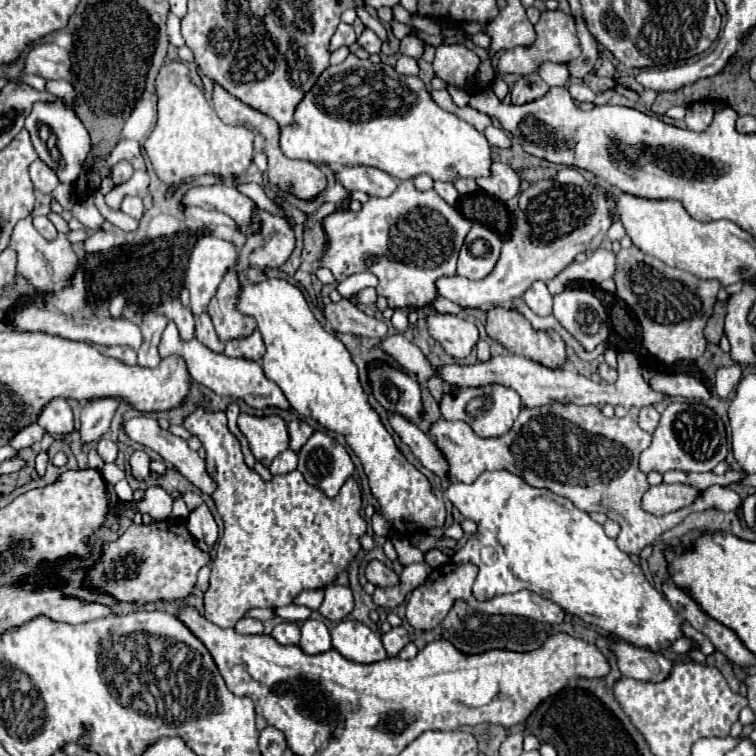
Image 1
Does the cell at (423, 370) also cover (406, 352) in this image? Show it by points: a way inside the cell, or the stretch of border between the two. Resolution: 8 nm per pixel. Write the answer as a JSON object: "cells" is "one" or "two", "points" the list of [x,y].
{"cells":"one","points":[[413,364]]}

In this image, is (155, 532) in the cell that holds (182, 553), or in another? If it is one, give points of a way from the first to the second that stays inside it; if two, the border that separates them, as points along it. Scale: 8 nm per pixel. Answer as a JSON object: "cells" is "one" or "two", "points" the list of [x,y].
{"cells":"one","points":[[157,552]]}

